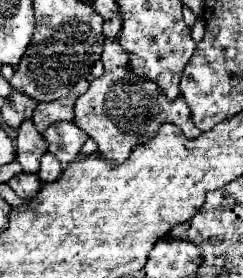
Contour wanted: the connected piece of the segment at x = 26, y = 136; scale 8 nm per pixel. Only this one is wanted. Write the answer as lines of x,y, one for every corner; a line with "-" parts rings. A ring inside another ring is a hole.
24,120
16,136
16,160
22,164
24,172
36,174
40,168
40,158
46,152
48,144
40,132
36,132
32,120

